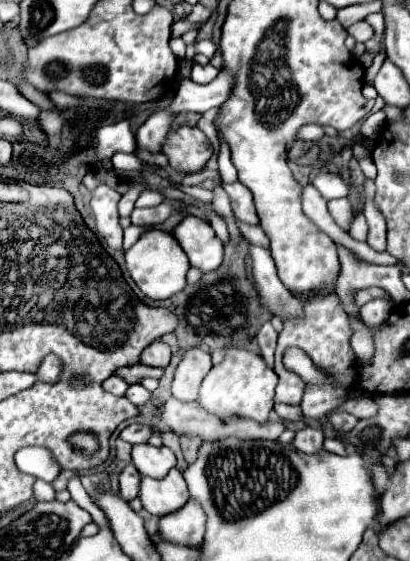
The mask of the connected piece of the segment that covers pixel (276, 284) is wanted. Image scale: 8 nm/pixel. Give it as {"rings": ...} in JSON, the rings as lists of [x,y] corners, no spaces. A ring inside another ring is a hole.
{"rings":[[[250,244],[250,258],[252,258],[254,286],[258,290],[260,304],[268,308],[274,316],[278,316],[282,322],[302,318],[304,316],[302,302],[298,296],[290,294],[280,282],[270,250]]]}

